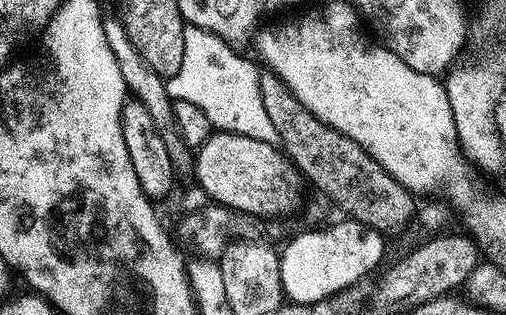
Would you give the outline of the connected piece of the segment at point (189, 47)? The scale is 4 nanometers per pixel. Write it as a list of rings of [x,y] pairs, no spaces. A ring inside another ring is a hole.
[[[185,24],[182,67],[167,78],[168,93],[173,102],[186,100],[203,109],[217,130],[275,142],[274,123],[270,123],[270,115],[266,115],[262,104],[261,70],[236,52],[240,51],[210,29]]]

